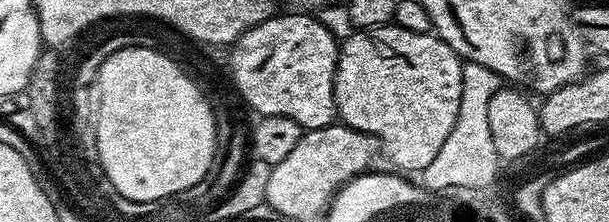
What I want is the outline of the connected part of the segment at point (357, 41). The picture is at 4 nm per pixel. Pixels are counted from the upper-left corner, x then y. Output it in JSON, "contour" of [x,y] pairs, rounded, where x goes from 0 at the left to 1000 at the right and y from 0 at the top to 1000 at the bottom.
{"contour":[[[652,113],[580,135],[557,198],[552,252],[548,437],[557,550],[611,613],[622,658],[626,644],[632,689],[658,752],[658,775],[695,775],[696,752],[719,707],[726,635],[732,635],[732,617],[739,617],[739,581],[745,581],[752,473],[759,455],[760,306],[755,252],[714,149],[675,144]]]}

